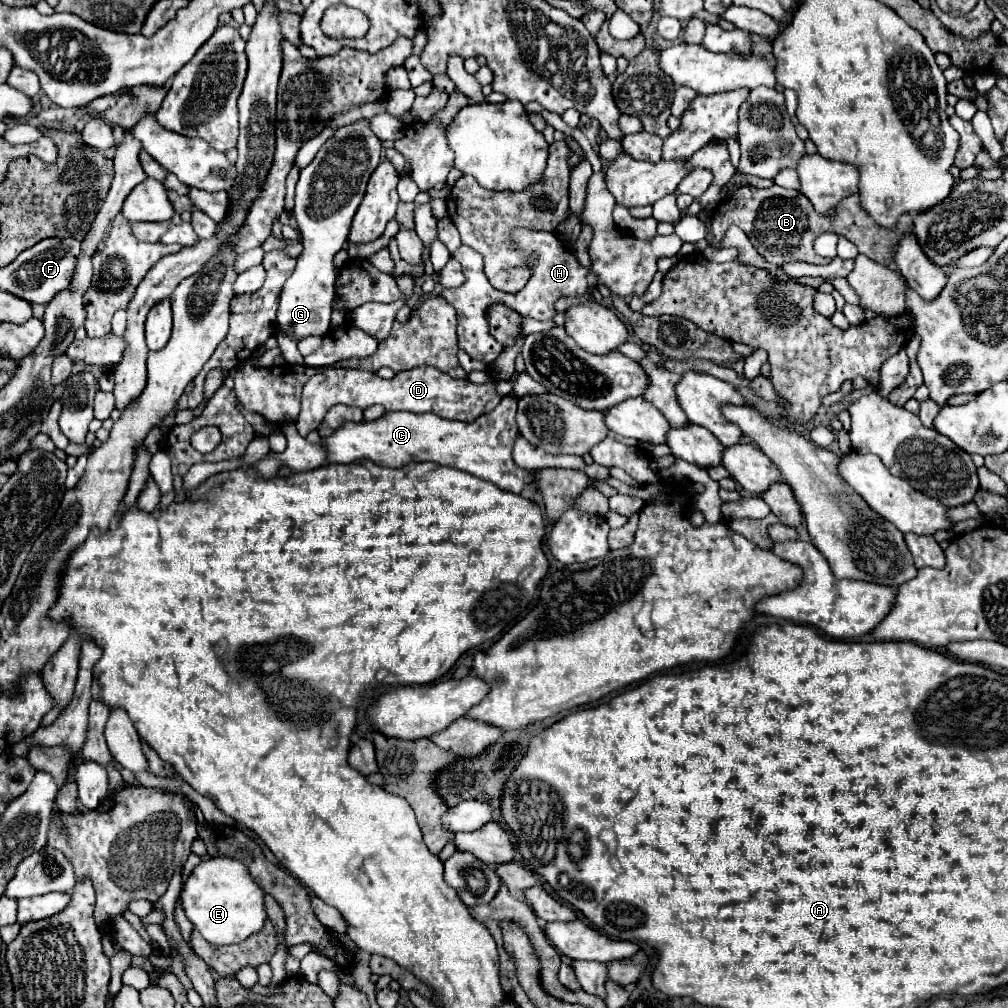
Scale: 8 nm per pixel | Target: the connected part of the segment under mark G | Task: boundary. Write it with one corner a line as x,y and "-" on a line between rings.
362,118
354,124
342,126
300,172
300,180
296,184
296,206
292,212
302,232
304,252
298,256
296,270
280,292
278,306
278,328
292,340
326,336
330,332
332,300
336,298
336,266
332,264
332,258
348,240
350,222
364,198
368,178
376,170
380,156
382,144
368,128
368,120

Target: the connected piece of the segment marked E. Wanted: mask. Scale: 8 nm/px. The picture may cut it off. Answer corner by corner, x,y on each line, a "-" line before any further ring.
230,856
202,860
190,874
180,894
188,920
214,946
240,944
248,936
258,934
268,918
264,896
266,892
250,876
248,866

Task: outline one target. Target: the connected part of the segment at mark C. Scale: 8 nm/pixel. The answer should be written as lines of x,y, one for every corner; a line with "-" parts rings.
506,396
494,412
480,416
476,422
444,420
436,414
412,414
412,412
386,412
376,422
344,424
332,436
322,440
328,462
350,464
354,460
372,460
378,466
402,468
410,462
436,462
442,466
464,470
476,478
494,482
498,488
520,494
526,484
534,482
534,472
516,466
512,458
514,440
520,436
516,416
516,398

